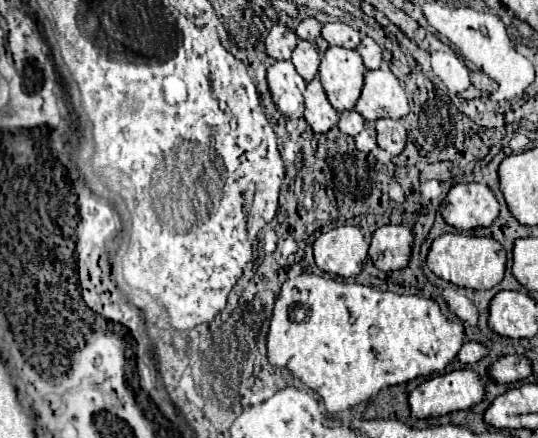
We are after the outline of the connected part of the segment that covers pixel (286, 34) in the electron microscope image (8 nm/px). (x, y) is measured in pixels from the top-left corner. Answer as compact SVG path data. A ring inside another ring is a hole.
M276 24L276 26L272 26L272 30L268 32L266 52L268 52L268 56L272 56L274 60L290 60L296 44L298 44L296 32L294 32L292 28L284 26L284 24Z

